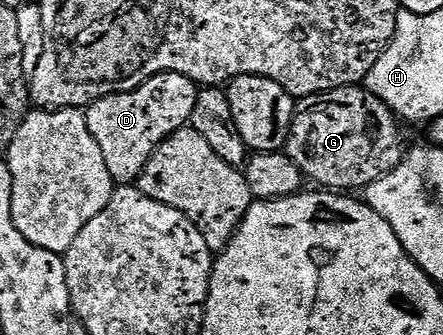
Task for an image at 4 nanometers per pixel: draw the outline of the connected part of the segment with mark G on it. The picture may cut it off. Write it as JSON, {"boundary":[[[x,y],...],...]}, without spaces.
{"boundary":[[[351,86],[348,88],[337,88],[331,92],[321,92],[315,96],[303,96],[294,105],[294,117],[292,118],[292,126],[290,127],[290,133],[286,139],[286,147],[284,149],[286,157],[288,157],[297,168],[302,171],[303,177],[307,181],[315,180],[315,185],[321,186],[326,190],[354,190],[350,188],[358,188],[358,190],[364,190],[372,182],[377,180],[383,180],[386,175],[392,171],[398,163],[402,161],[404,155],[404,147],[402,148],[402,132],[398,129],[400,126],[400,120],[393,112],[387,107],[387,105],[373,95],[370,91],[367,91],[362,86]]]}

